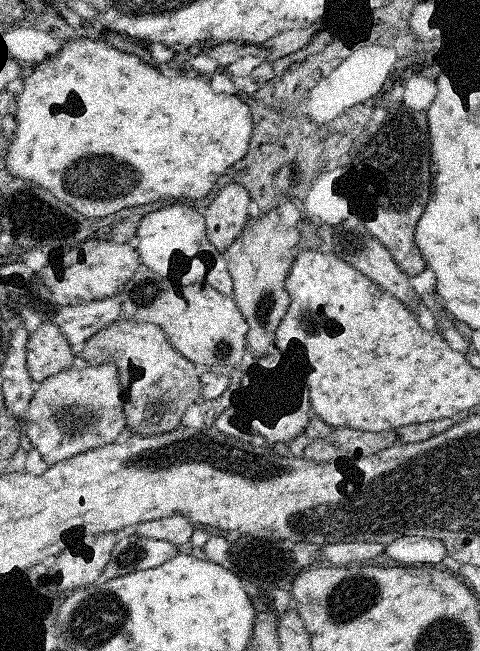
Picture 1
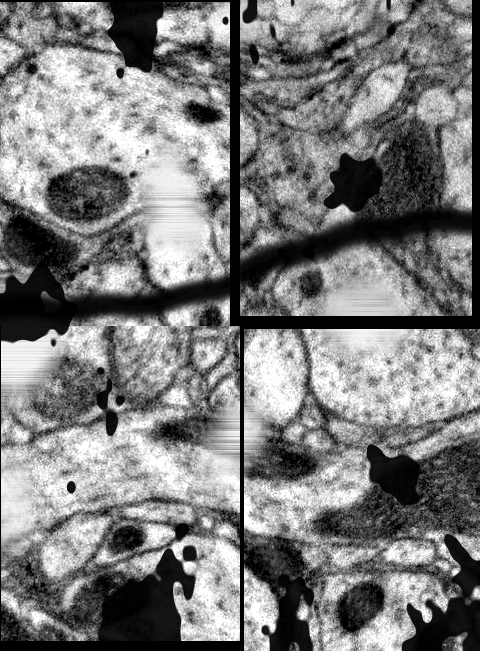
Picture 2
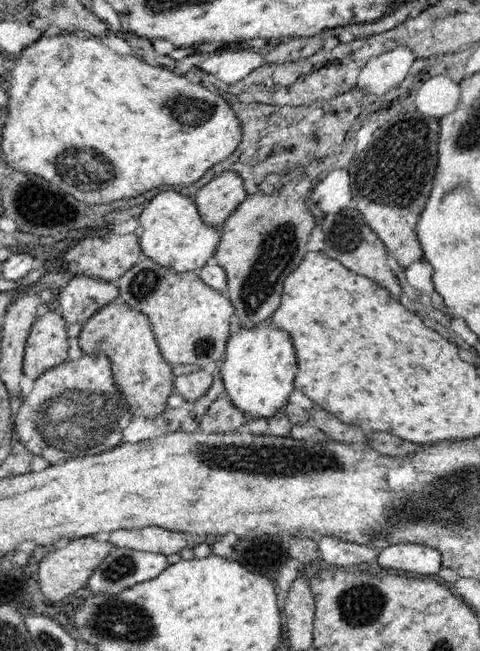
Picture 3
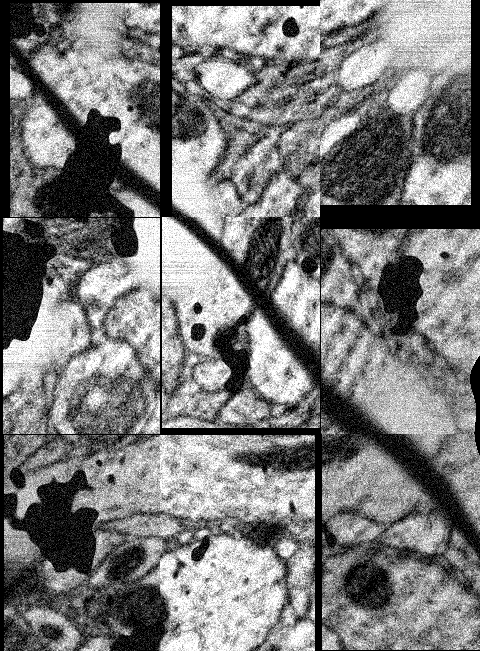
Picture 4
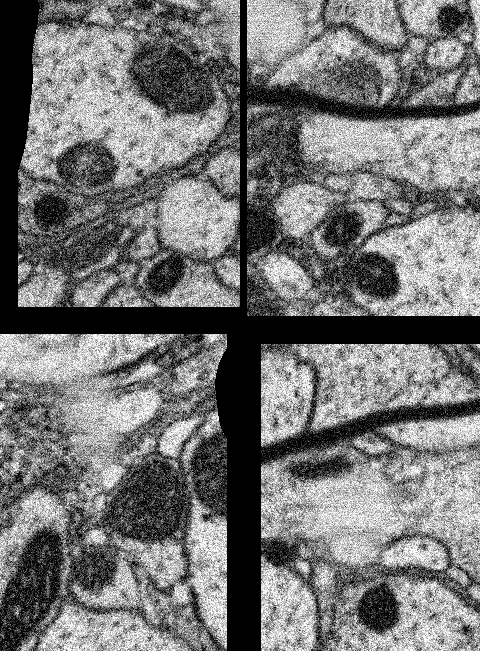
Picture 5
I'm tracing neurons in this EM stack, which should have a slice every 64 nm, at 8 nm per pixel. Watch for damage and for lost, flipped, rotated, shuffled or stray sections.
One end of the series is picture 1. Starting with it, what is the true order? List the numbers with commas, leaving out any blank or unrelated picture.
1, 2, 3, 4, 5

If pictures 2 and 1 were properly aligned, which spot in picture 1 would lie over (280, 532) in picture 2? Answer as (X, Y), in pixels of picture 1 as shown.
(266, 532)

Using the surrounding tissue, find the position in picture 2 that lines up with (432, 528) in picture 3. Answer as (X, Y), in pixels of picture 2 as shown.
(425, 518)

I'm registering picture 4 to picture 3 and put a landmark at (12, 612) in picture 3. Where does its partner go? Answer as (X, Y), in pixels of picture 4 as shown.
(15, 606)

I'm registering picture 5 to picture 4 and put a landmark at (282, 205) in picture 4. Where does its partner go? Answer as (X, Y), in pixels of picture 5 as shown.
(43, 537)

